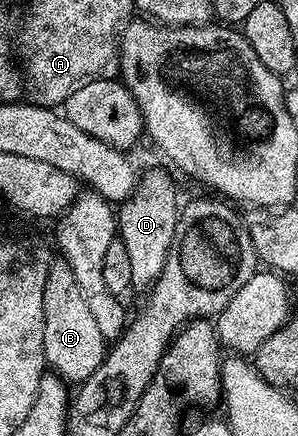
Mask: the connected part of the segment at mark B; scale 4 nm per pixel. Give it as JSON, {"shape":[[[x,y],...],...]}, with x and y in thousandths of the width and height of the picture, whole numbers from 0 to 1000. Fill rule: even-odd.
{"shape":[[[201,589],[168,601],[158,654],[144,654],[144,736],[144,800],[161,849],[235,883],[282,878],[349,828],[359,782],[346,764],[332,764],[332,743],[319,739],[305,706],[265,665],[252,626],[238,626],[238,608]]]}

